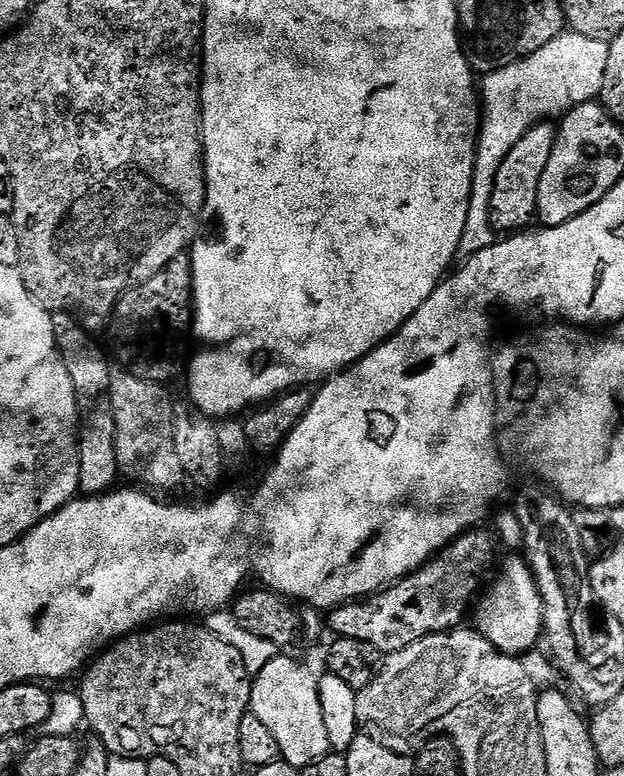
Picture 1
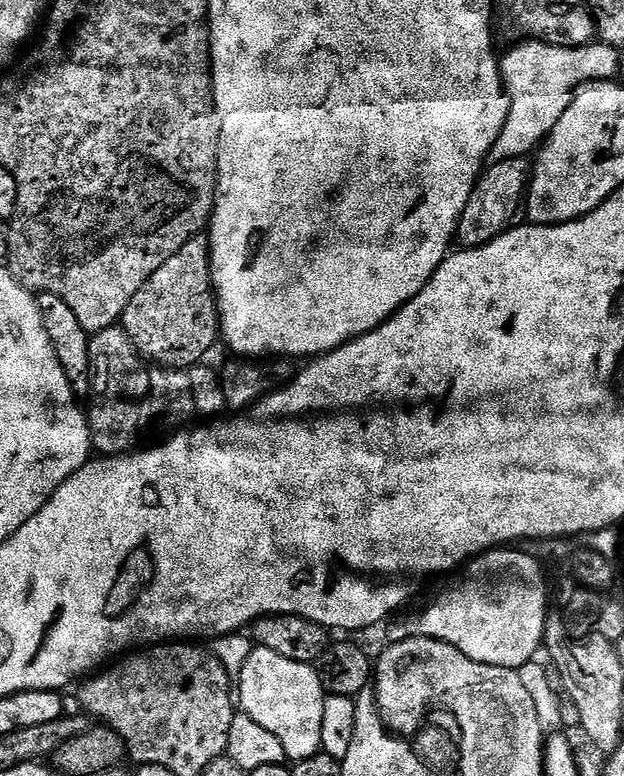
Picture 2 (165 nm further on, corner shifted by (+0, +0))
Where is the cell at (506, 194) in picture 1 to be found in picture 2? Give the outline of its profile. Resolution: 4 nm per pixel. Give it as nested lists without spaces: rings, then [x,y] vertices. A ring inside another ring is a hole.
[[[527,159],[503,160],[492,164],[477,180],[476,189],[470,194],[470,202],[456,231],[459,243],[462,242],[464,248],[481,248],[517,227],[526,212],[529,183],[530,164]]]

